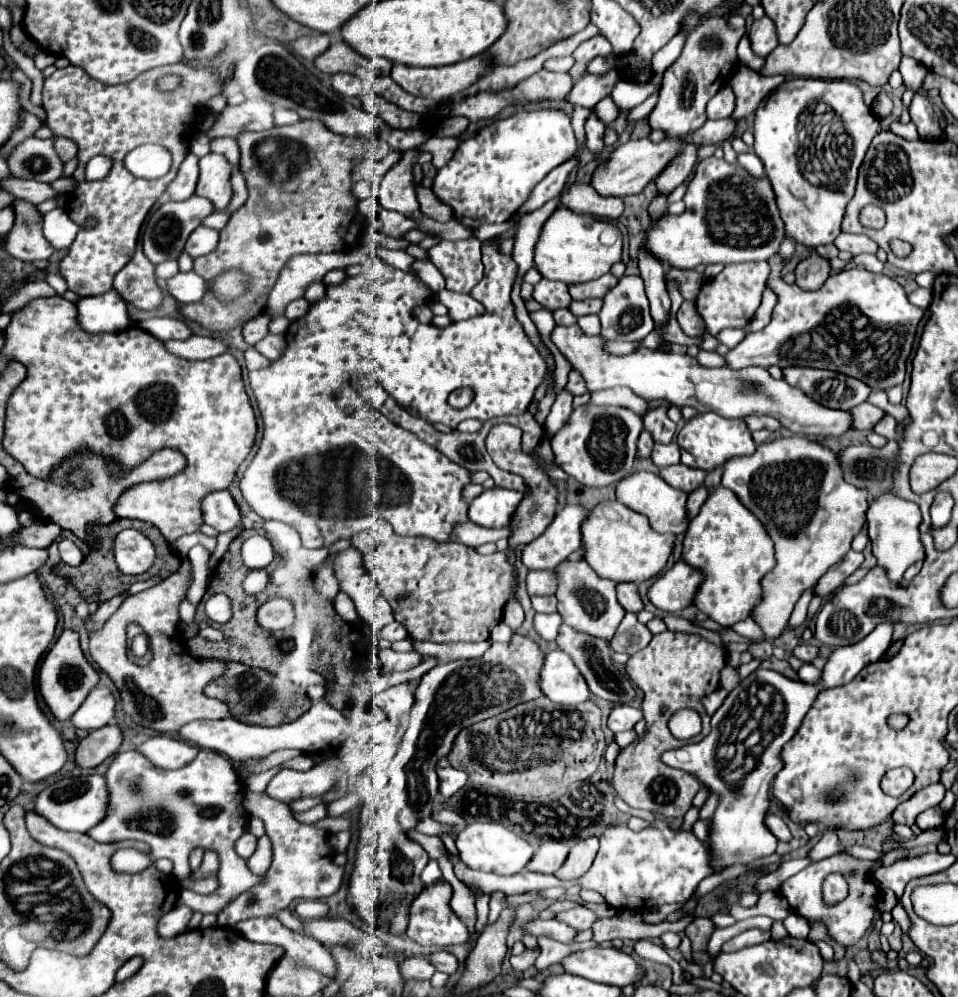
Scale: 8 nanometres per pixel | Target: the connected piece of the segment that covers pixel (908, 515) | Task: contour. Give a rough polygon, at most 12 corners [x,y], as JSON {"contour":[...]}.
{"contour":[[881,494],[867,528],[877,564],[893,582],[923,558],[921,510]]}

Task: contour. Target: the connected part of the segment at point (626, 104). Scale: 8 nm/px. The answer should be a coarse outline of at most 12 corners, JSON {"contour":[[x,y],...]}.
{"contour":[[625,80],[613,88],[611,98],[625,114],[655,92],[651,84],[639,88]]}

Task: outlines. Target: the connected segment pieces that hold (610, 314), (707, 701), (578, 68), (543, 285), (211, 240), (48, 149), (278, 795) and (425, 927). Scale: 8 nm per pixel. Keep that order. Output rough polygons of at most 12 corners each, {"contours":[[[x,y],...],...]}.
{"contours":[[[639,276],[603,298],[601,336],[643,340],[653,330]],[[725,688],[701,698],[705,712],[711,714],[729,694]],[[603,34],[585,40],[573,52],[577,64],[569,72],[579,80],[591,58],[607,56],[611,44]],[[541,280],[533,298],[547,310],[571,304],[569,286],[563,282]],[[199,226],[187,238],[185,252],[191,258],[217,248],[219,232]],[[27,138],[9,158],[13,176],[55,182],[63,160],[53,140]],[[335,758],[307,772],[282,768],[266,793],[281,802],[319,796],[339,776]],[[441,878],[409,906],[407,936],[445,948],[467,940]]]}

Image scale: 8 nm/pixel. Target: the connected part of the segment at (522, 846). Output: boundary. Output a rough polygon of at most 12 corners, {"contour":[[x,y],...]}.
{"contour":[[499,822],[457,834],[461,862],[481,872],[521,872],[535,852]]}

